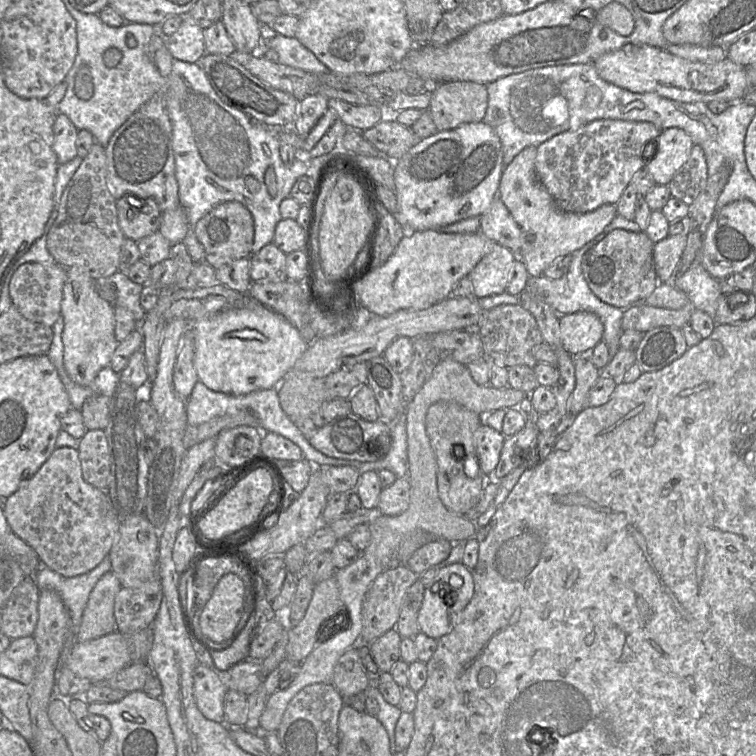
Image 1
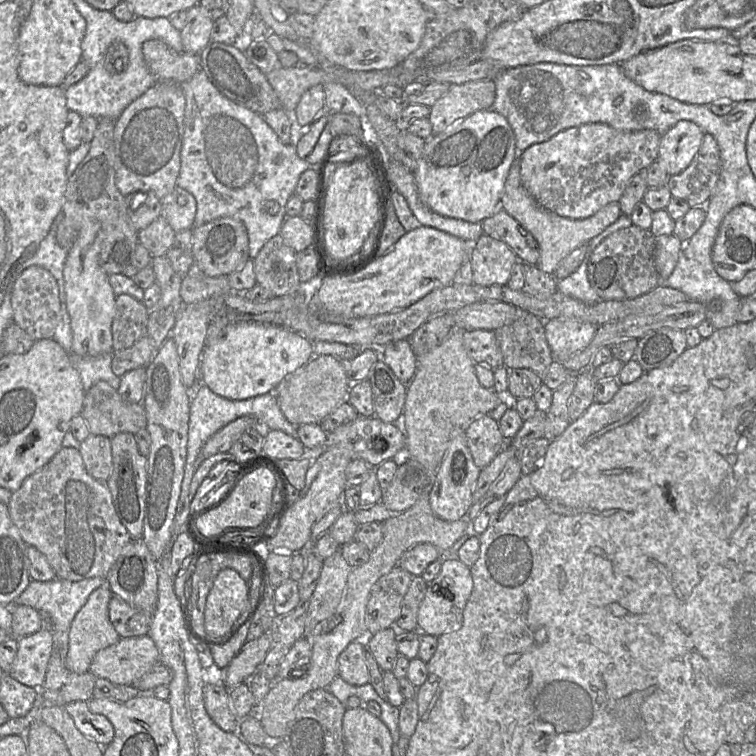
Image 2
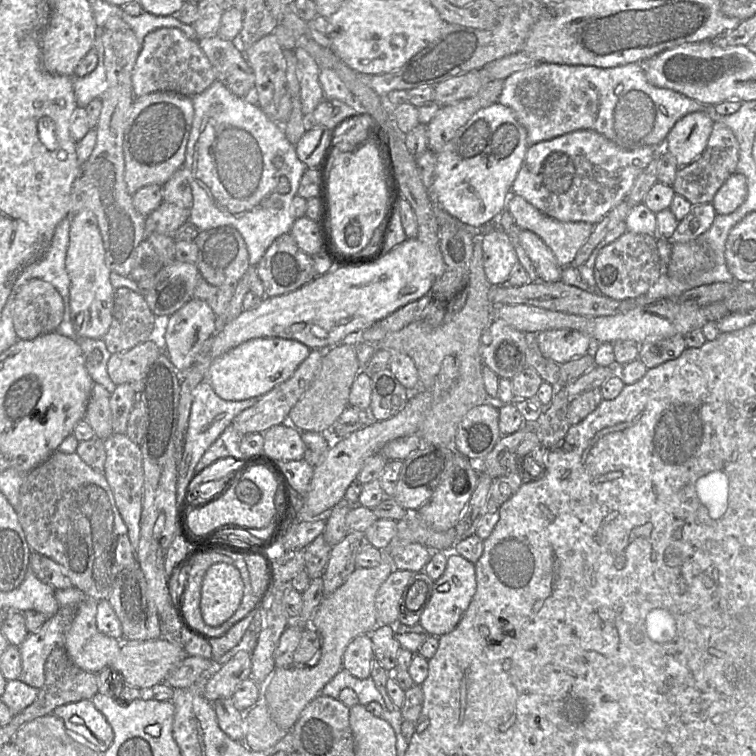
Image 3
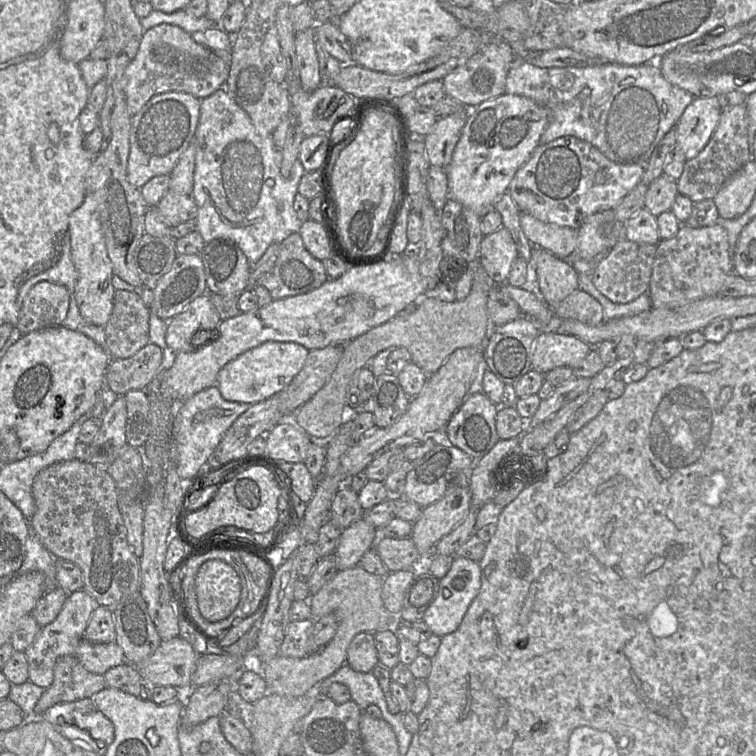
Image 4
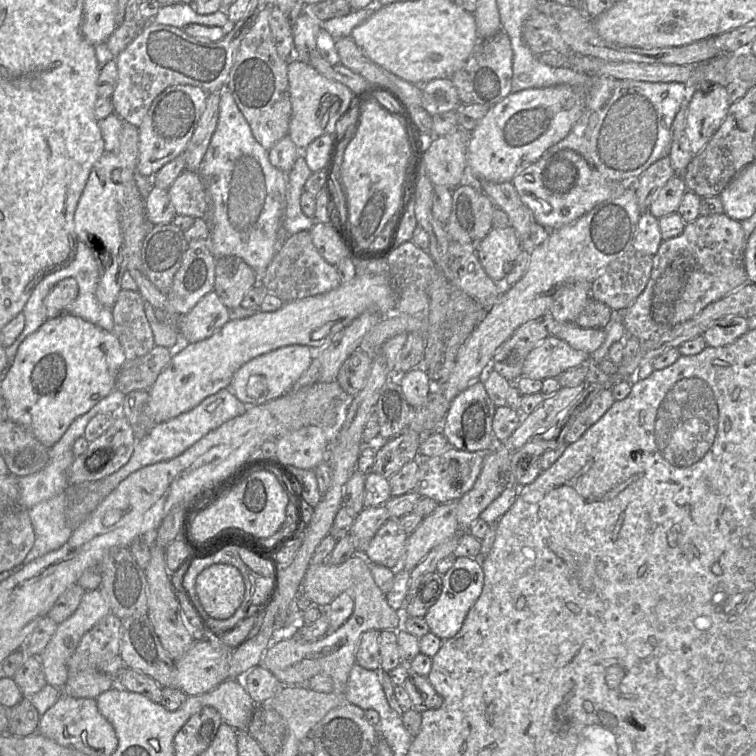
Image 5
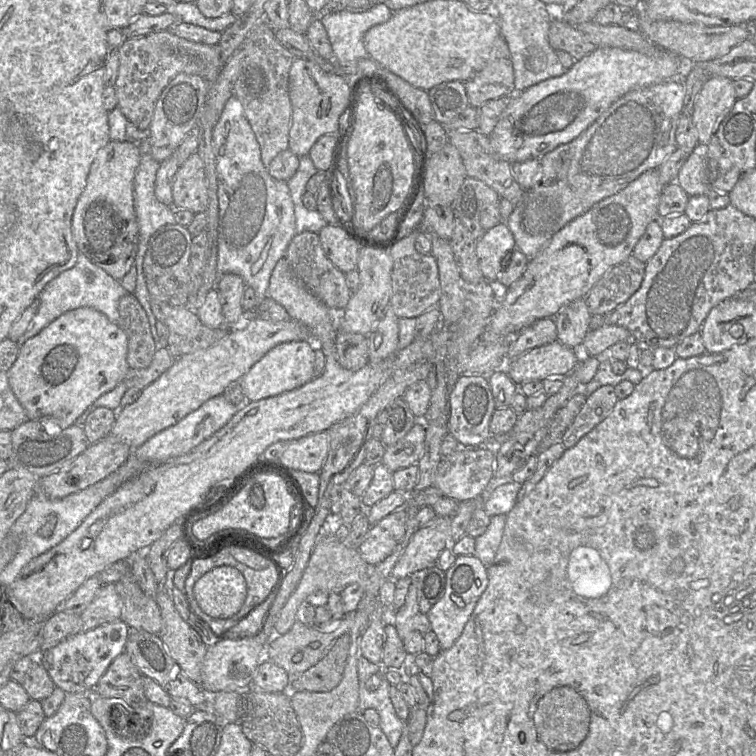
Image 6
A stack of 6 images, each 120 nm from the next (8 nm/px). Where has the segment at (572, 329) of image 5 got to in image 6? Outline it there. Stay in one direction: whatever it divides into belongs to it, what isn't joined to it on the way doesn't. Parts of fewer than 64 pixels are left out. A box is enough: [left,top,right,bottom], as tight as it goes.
[579,324,630,357]

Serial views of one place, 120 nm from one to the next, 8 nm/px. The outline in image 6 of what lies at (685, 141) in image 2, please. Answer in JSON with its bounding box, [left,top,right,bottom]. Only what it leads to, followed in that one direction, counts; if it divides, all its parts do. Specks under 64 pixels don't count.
[691,77,737,143]

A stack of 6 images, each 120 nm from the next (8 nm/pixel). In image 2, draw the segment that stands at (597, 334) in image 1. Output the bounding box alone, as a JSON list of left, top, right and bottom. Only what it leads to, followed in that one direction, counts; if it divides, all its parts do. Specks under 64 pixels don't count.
[545,318,598,358]

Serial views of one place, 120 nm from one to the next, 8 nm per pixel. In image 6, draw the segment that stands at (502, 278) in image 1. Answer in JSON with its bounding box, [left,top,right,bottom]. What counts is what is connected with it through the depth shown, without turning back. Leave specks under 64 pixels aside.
[476,221,516,282]

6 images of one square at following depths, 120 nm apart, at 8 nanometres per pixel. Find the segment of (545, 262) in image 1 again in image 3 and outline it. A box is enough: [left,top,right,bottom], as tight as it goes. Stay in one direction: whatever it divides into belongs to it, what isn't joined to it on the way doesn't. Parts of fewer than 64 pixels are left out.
[506,194,594,268]

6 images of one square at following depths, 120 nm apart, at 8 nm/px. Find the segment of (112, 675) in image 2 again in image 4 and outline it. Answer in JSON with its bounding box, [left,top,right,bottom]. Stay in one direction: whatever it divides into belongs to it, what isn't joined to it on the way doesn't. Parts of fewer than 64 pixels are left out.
[134,636,200,691]

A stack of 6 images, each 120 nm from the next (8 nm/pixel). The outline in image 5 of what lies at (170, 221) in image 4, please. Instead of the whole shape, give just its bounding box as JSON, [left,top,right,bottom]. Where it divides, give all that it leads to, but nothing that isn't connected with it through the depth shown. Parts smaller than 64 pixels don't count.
[168,169,208,218]

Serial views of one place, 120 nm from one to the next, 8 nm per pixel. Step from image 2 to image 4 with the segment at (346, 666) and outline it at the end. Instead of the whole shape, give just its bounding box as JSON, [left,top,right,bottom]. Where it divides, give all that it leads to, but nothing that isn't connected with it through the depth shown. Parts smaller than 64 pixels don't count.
[346,632,379,672]

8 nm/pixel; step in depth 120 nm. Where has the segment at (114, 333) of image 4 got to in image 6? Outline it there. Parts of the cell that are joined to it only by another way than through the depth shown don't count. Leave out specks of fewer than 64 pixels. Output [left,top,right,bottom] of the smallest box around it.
[118,294,156,368]

